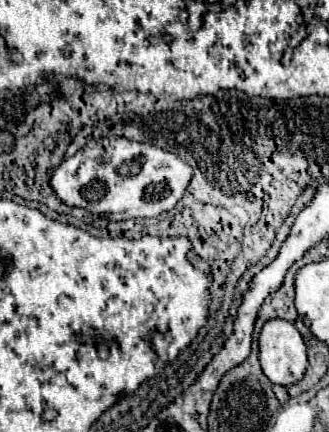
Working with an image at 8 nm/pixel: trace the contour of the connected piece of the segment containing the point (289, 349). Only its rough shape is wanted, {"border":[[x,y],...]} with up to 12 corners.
{"border":[[283,318],[259,334],[271,382],[295,384],[307,368],[305,342]]}

